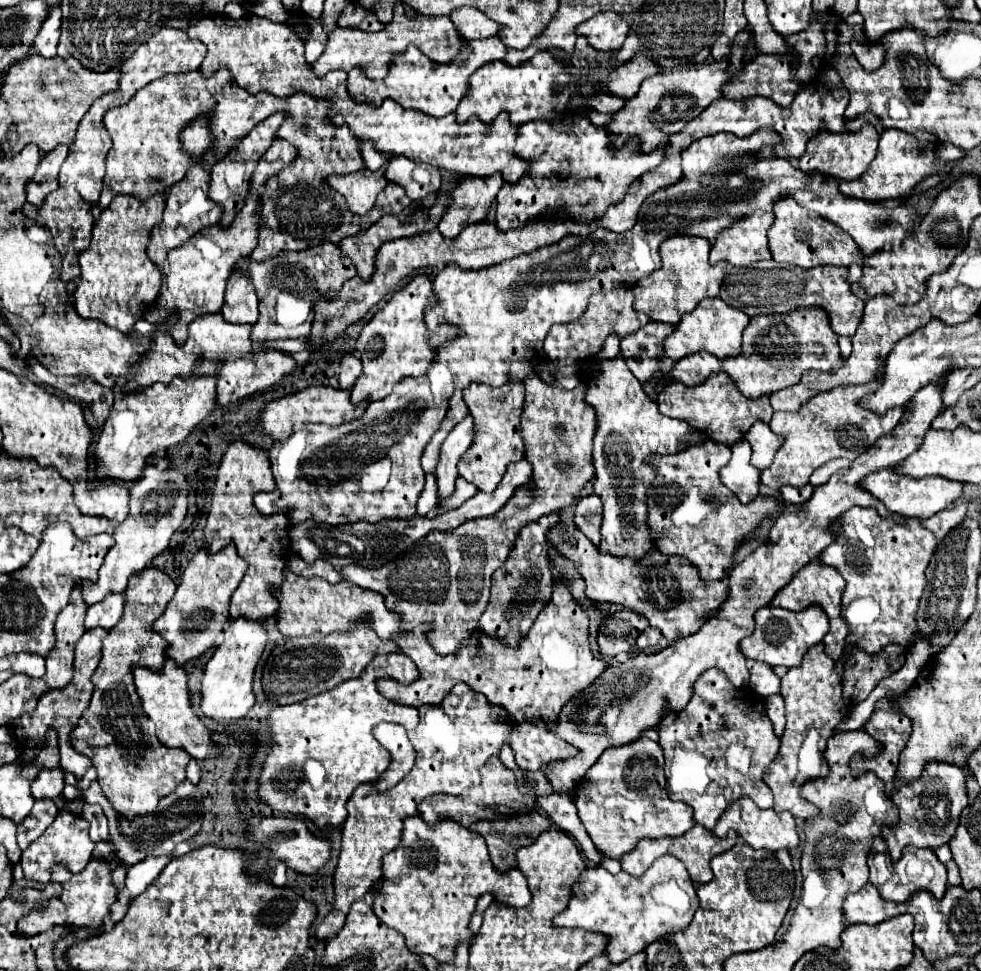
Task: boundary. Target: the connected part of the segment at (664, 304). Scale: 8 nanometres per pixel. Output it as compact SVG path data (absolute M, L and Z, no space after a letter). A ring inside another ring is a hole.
M672 236L660 244L662 268L642 278L634 286L634 310L644 312L650 320L676 326L680 318L692 312L702 298L716 298L722 278L724 262L712 266L708 262L710 242L696 236Z

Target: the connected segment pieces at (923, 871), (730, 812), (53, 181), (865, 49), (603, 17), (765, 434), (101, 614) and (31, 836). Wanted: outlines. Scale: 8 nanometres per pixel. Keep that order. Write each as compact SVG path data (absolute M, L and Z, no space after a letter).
M876 836L874 844L872 844L872 852L870 858L874 858L874 854L884 854L886 858L886 878L880 878L878 868L874 868L874 860L870 860L870 882L874 886L878 886L880 894L884 900L892 900L892 902L906 902L916 890L928 890L932 892L936 898L942 898L942 894L946 892L946 866L936 858L936 854L928 848L914 848L914 846L906 846L902 850L902 858L898 862L892 862L888 856L888 848L884 838Z
M740 798L736 802L732 802L732 806L726 808L726 812L720 816L718 824L714 826L712 834L722 838L726 836L728 830L734 830L746 844L750 844L752 848L768 848L772 852L780 850L780 848L794 848L798 846L798 832L796 832L796 822L792 814L786 812L774 812L770 810L762 810L758 806L754 806L754 802L750 802L750 798Z
M58 146L40 160L36 176L32 178L32 182L26 188L30 204L40 206L42 200L46 198L46 194L50 194L52 190L58 188L58 170L60 170L64 158L66 158L64 146Z
M852 42L852 52L854 56L858 56L858 62L862 64L864 70L876 70L882 64L882 46L868 46L868 44L858 44Z
M600 12L598 16L582 22L576 30L578 36L586 36L594 50L618 52L628 36L630 28L620 14Z
M754 422L752 428L746 432L746 440L752 446L752 460L750 462L760 470L766 470L772 464L774 454L778 452L778 448L784 442L784 438L780 434L774 434L770 430L770 426L764 422Z
M110 594L110 598L104 598L102 602L88 608L84 626L86 630L98 626L104 630L112 630L122 618L122 610L124 610L124 594Z
M50 798L36 800L30 816L22 824L18 824L20 850L26 850L36 838L40 838L44 834L44 830L54 822L56 814L58 814L58 806Z

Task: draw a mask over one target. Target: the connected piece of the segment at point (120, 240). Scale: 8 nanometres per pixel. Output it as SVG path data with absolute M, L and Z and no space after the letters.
M156 192L146 200L118 194L98 216L92 230L92 242L88 250L80 254L82 282L74 292L74 306L80 317L100 320L106 326L114 326L124 334L130 334L134 324L140 320L138 310L142 310L146 302L154 302L162 286L162 272L146 256L146 242L150 230L162 222L164 206L164 192Z

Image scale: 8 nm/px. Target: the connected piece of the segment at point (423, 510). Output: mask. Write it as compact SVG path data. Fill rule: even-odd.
M426 472L426 486L418 498L418 514L428 514L432 508L438 506L436 500L436 478L432 472Z

